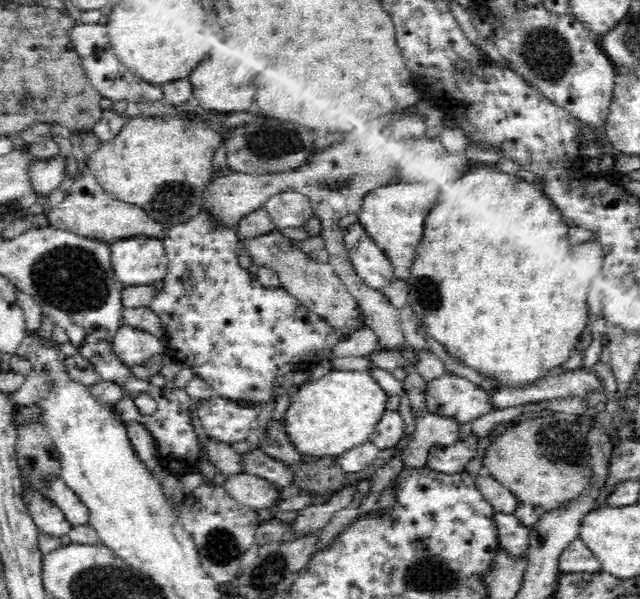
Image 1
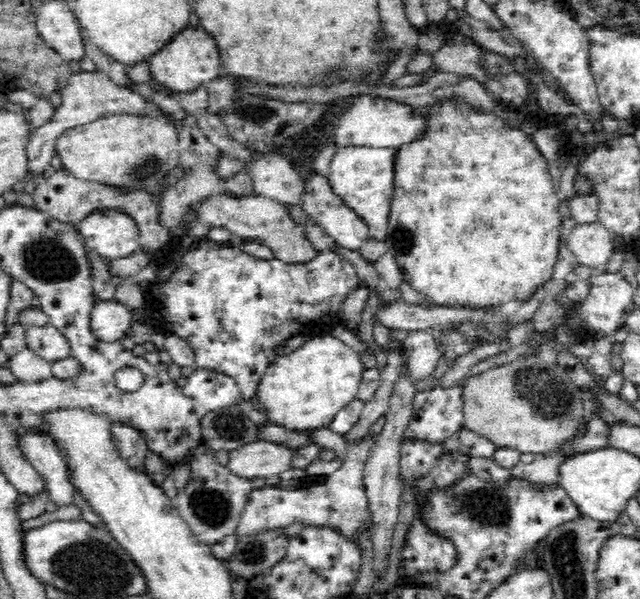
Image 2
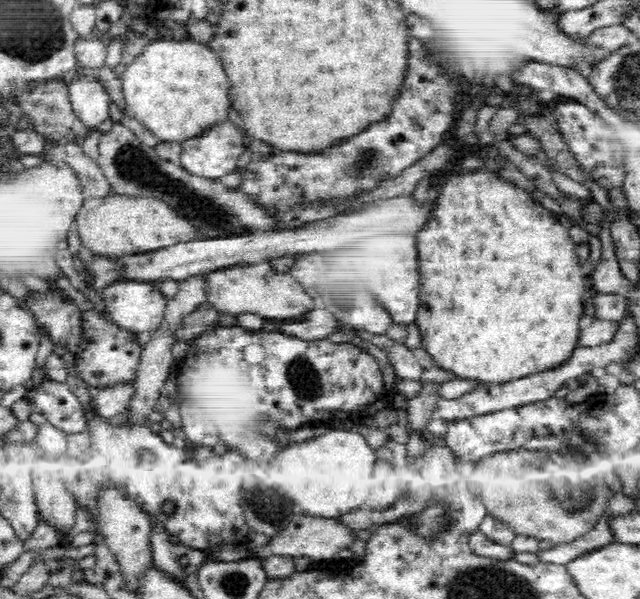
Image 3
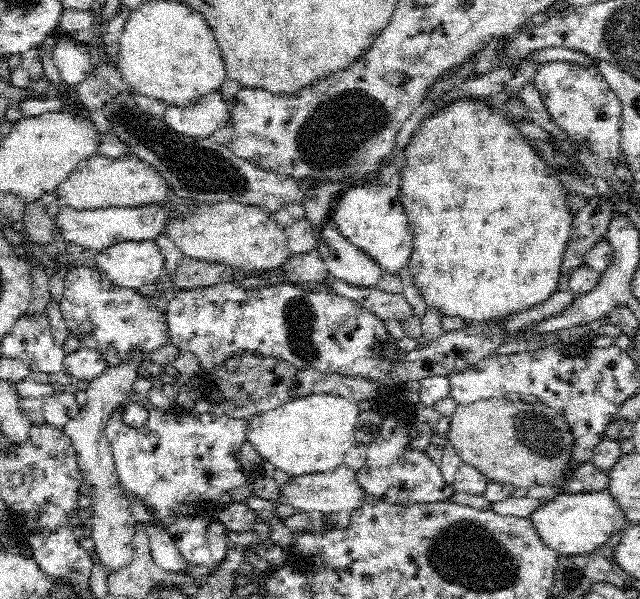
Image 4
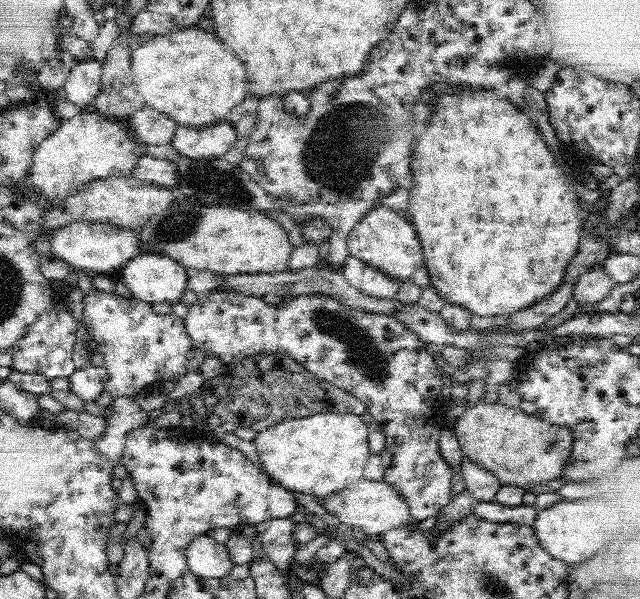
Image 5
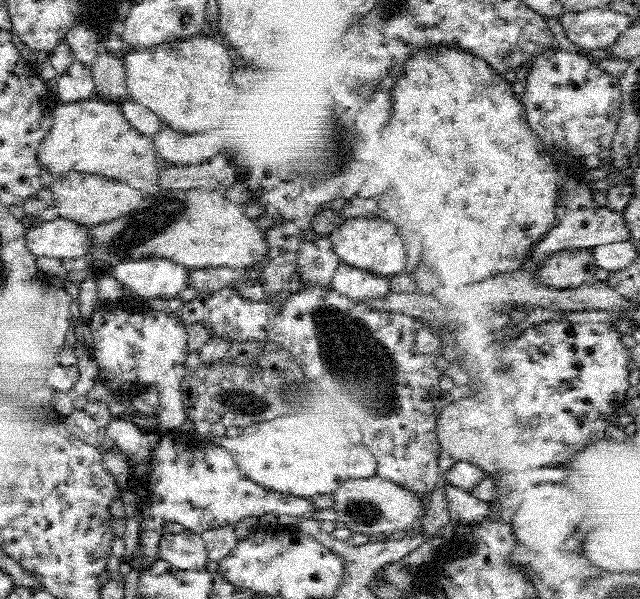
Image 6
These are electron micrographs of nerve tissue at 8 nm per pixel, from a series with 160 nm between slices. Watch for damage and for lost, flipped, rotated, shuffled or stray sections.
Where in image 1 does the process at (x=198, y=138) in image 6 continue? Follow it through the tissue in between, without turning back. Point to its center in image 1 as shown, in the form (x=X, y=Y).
(x=224, y=81)

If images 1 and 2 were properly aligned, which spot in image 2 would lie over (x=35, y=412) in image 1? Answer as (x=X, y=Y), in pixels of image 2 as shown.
(x=20, y=389)

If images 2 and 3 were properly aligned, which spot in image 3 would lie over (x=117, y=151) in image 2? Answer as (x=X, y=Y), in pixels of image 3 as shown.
(x=147, y=222)

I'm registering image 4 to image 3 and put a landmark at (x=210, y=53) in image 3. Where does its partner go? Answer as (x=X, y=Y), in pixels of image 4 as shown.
(x=199, y=6)

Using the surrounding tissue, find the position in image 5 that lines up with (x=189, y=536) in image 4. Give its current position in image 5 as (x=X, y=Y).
(x=207, y=548)

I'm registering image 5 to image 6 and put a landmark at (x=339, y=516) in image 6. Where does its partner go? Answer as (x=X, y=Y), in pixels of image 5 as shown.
(x=353, y=521)

